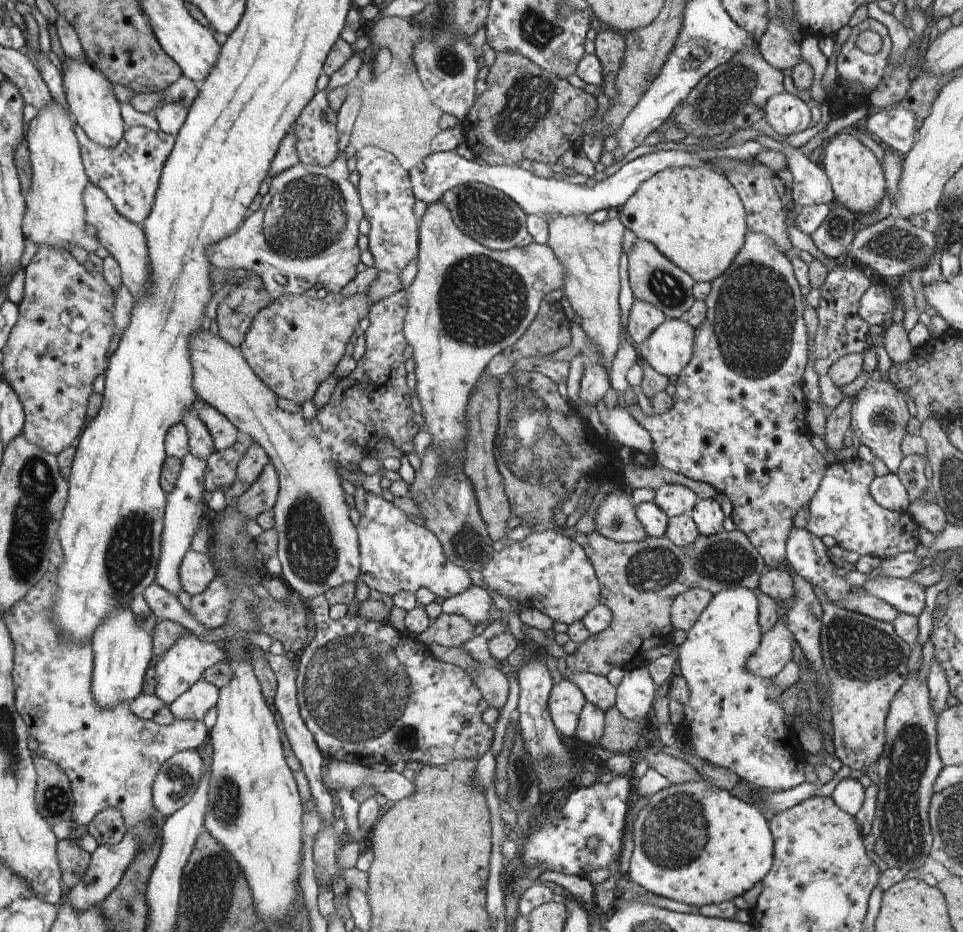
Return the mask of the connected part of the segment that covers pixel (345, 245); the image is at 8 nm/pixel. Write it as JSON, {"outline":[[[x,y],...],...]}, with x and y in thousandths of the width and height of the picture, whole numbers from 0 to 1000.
{"outline":[[[361,103],[361,107],[356,109],[351,119],[351,144],[353,144],[351,159],[353,159],[353,163],[345,177],[333,179],[309,174],[278,193],[279,205],[272,211],[269,225],[262,227],[260,234],[255,234],[255,238],[251,239],[245,250],[240,251],[218,267],[217,278],[224,288],[231,288],[233,291],[251,289],[270,295],[276,311],[285,321],[296,315],[317,317],[328,305],[334,305],[342,315],[351,315],[363,300],[368,300],[368,296],[372,292],[370,288],[374,281],[374,268],[370,264],[370,258],[374,253],[372,240],[378,234],[379,227],[376,227],[376,223],[374,223],[372,204],[370,204],[370,200],[366,200],[366,195],[361,191],[361,178],[355,170],[359,170],[357,160],[361,157],[372,116],[374,116],[374,109],[368,107],[368,103]]]}

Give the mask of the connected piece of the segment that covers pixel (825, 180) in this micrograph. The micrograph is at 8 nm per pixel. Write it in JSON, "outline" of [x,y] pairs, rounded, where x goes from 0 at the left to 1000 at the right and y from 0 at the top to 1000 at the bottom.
{"outline":[[[813,152],[811,163],[818,170],[819,182],[823,189],[821,205],[826,219],[837,221],[858,218],[862,221],[867,215],[867,208],[857,182],[842,174],[822,155]]]}

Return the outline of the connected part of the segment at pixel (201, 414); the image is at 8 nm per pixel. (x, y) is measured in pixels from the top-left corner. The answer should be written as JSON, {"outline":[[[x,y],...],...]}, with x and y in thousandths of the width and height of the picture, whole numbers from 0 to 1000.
{"outline":[[[206,427],[206,431],[200,431],[199,435],[210,454],[218,462],[223,484],[237,483],[252,469],[235,445],[224,440],[222,436],[218,436],[216,431],[212,431],[210,427]]]}

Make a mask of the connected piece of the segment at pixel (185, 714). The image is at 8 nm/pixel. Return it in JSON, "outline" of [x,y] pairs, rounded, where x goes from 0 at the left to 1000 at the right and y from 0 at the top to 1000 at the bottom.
{"outline":[[[214,729],[206,731],[175,756],[180,768],[185,773],[210,774],[216,762],[222,760],[227,750],[227,738]]]}

